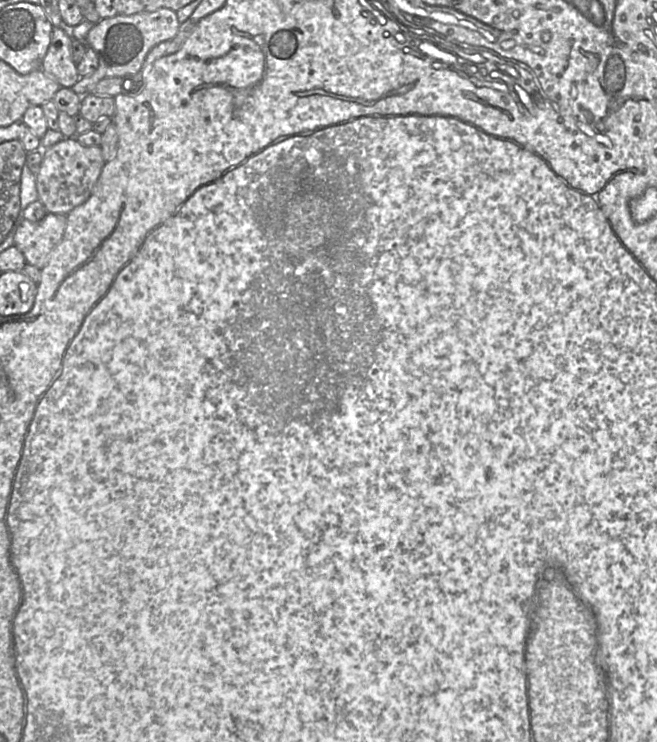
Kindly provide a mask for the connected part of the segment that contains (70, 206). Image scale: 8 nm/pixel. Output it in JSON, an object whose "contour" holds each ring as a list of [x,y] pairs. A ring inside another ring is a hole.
{"contour":[[[75,137],[43,150],[43,158],[36,177],[38,200],[48,213],[68,214],[91,196],[106,165],[100,146],[84,146]]]}

